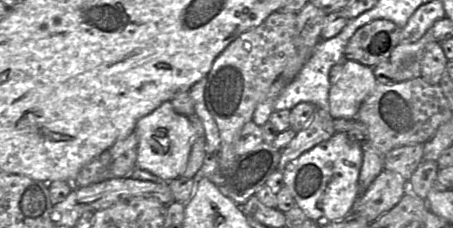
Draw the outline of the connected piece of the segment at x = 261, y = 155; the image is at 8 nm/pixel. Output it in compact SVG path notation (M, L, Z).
M291 128L278 133L270 143L262 143L252 151L236 158L225 172L222 193L234 203L242 206L255 195L275 172L286 146L296 136Z

